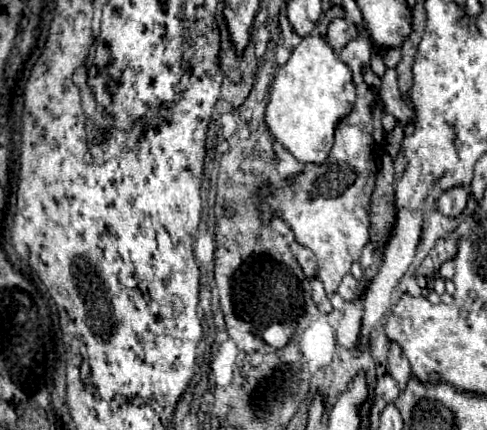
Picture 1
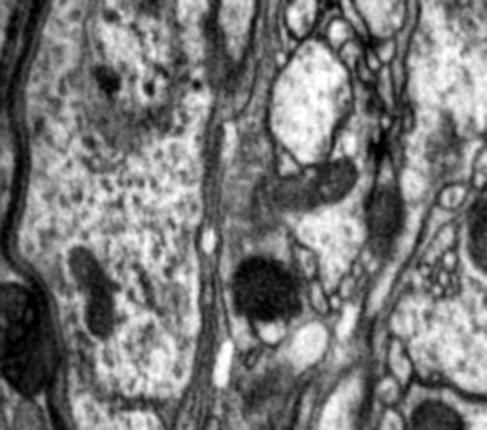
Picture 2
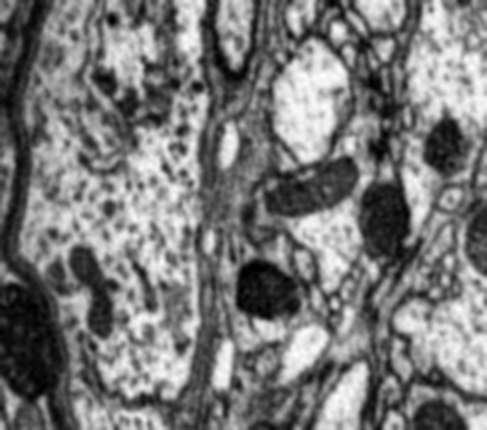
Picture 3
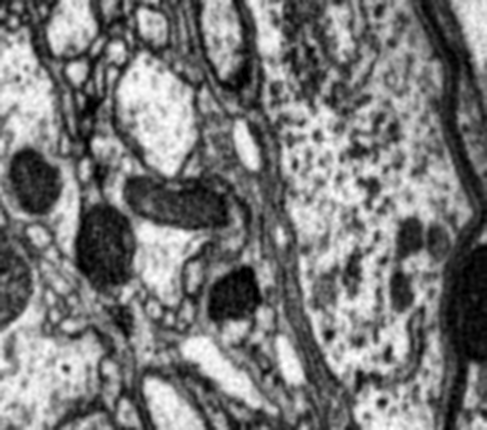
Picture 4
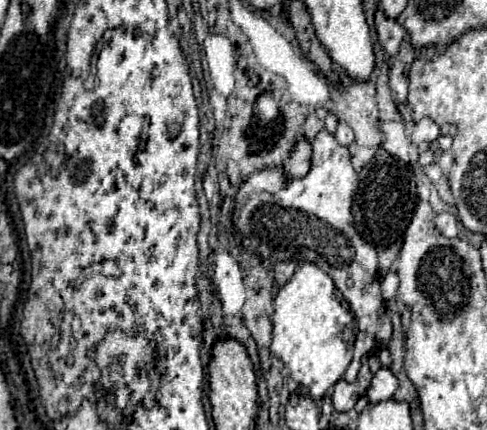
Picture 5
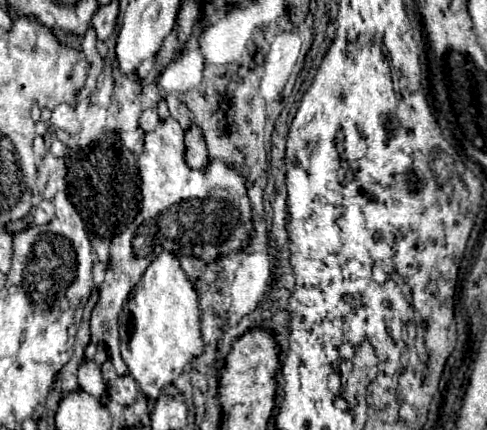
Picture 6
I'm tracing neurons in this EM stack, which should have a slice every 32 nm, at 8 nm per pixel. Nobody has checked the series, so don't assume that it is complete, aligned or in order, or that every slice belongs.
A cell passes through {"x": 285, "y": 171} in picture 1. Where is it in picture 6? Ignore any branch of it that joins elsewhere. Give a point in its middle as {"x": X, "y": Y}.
{"x": 193, "y": 266}

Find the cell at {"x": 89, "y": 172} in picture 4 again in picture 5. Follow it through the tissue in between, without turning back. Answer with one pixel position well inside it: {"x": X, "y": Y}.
{"x": 390, "y": 283}

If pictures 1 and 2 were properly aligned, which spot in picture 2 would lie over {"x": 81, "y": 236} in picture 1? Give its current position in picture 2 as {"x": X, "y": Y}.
{"x": 84, "y": 232}

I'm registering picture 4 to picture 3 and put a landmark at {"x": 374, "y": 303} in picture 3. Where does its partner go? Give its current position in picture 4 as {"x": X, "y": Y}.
{"x": 129, "y": 324}

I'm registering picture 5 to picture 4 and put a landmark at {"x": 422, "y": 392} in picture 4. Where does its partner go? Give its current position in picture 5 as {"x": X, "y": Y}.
{"x": 93, "y": 12}

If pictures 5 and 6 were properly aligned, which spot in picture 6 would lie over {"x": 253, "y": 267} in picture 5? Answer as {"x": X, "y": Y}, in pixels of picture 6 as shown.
{"x": 224, "y": 263}

